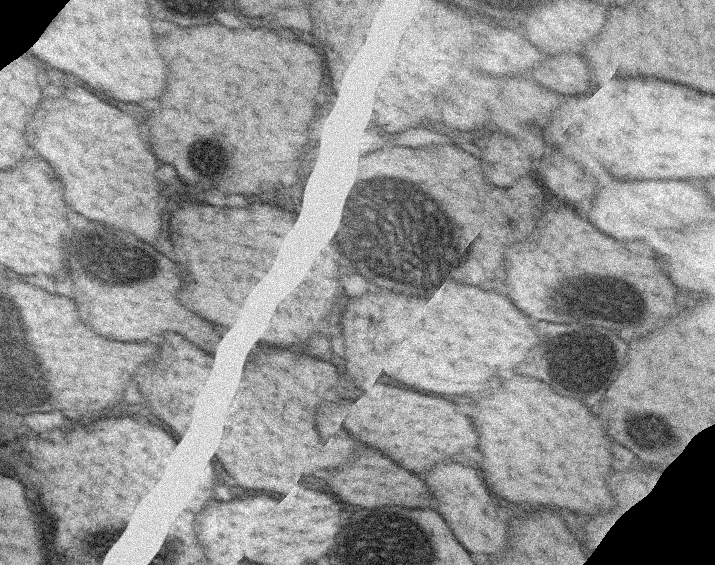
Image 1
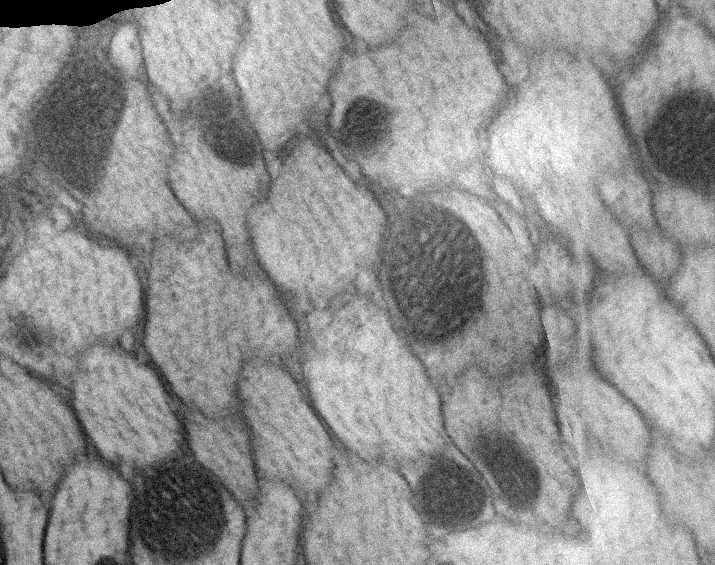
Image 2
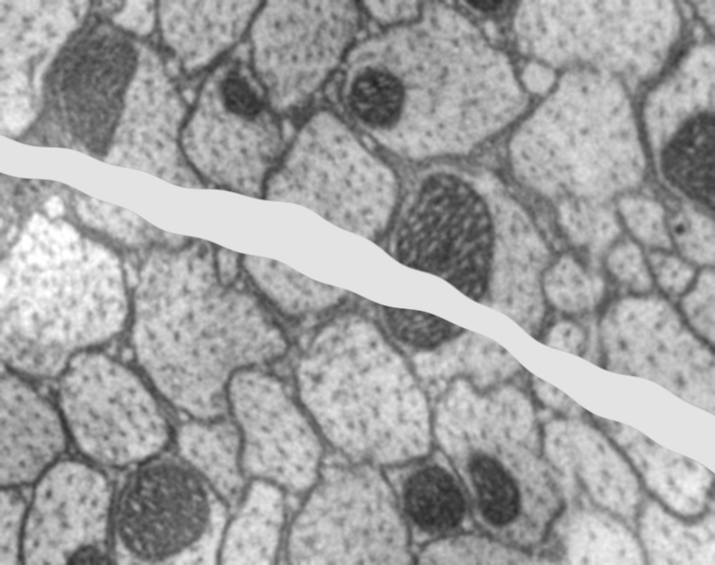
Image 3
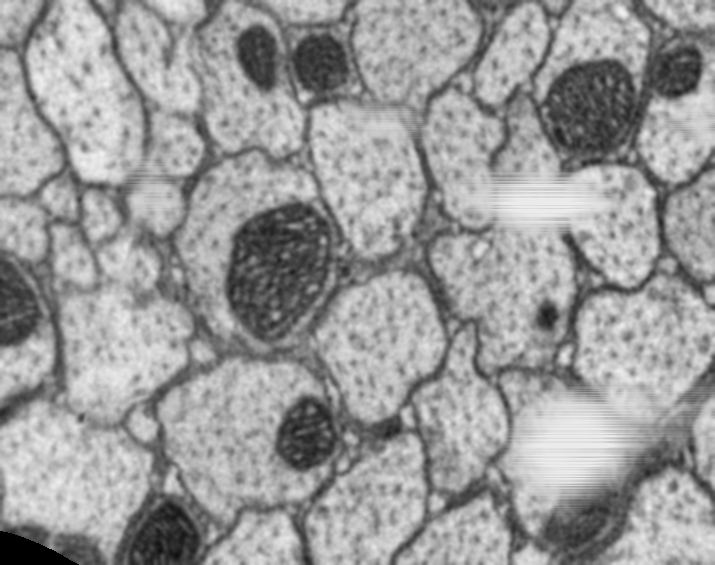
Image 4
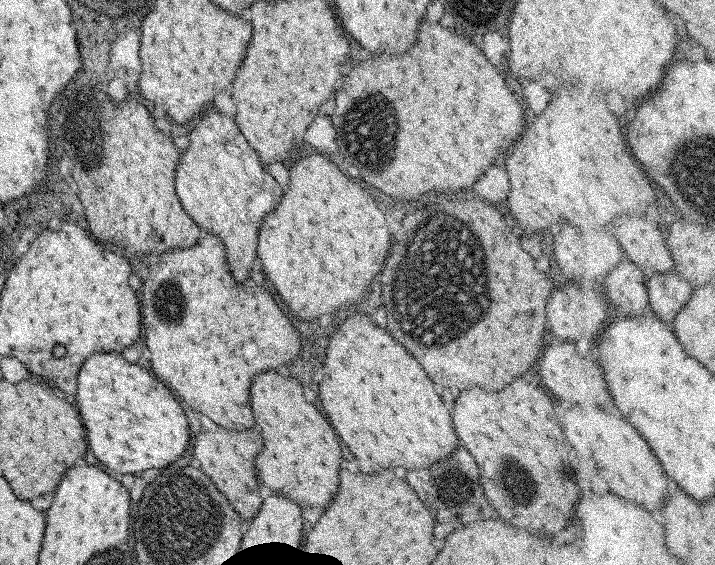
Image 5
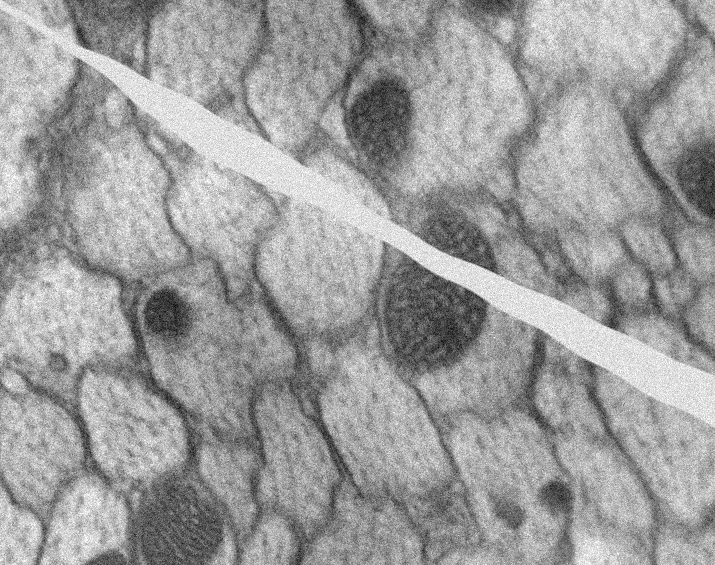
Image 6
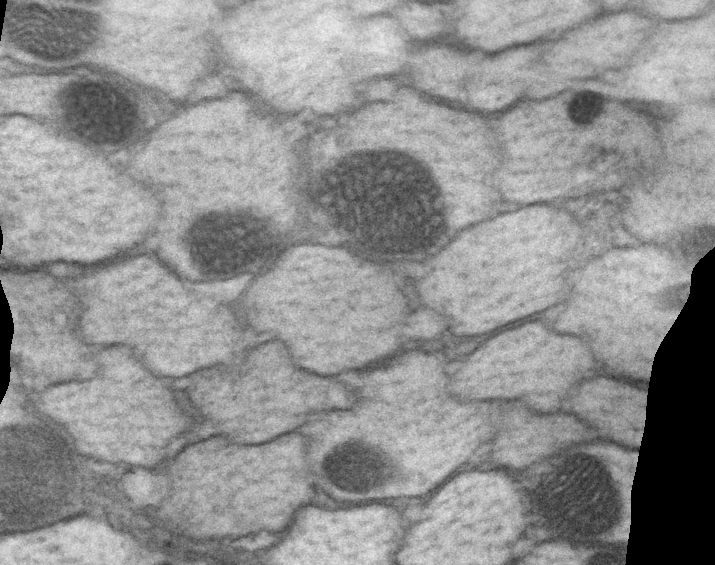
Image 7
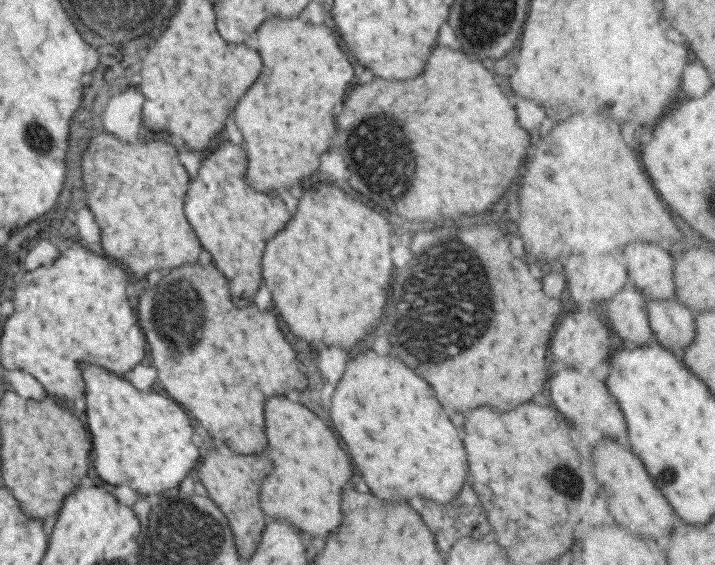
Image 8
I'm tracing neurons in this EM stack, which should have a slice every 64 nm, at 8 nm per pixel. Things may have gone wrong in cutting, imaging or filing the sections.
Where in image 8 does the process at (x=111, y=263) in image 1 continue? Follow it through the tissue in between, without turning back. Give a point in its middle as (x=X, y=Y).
(x=232, y=221)

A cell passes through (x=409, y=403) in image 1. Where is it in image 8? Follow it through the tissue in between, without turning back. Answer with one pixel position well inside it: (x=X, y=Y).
(x=309, y=469)

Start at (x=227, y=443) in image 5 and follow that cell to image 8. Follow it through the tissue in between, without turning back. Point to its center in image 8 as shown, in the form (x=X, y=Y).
(x=232, y=483)

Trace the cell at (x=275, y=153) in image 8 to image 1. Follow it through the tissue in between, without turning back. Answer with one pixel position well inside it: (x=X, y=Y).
(x=108, y=173)

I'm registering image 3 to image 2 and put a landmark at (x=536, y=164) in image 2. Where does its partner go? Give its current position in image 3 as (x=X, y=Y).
(x=553, y=168)

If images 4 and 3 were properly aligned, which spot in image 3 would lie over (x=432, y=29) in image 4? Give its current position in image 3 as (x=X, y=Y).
(x=337, y=555)

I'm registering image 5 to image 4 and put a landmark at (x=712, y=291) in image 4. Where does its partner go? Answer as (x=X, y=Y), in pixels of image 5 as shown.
(x=13, y=367)

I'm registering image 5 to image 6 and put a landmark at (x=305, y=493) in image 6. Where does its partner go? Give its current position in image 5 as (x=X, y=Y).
(x=311, y=483)

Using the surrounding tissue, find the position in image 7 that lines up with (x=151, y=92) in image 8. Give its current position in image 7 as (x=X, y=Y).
(x=137, y=456)

